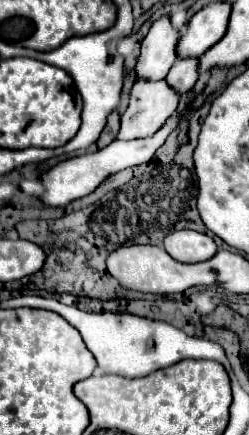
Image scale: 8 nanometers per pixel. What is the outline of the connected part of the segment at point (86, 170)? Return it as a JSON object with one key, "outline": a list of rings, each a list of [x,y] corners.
{"outline":[[[173,114],[167,124],[163,124],[153,136],[149,138],[135,138],[135,140],[115,140],[113,144],[109,144],[107,148],[103,150],[97,150],[93,154],[85,154],[85,156],[77,156],[77,158],[69,158],[65,162],[59,162],[55,168],[51,168],[49,172],[45,172],[41,176],[43,184],[45,184],[45,192],[41,194],[41,202],[47,204],[47,206],[53,206],[53,208],[59,208],[59,206],[65,206],[69,204],[71,200],[77,200],[77,198],[83,198],[87,194],[91,194],[107,176],[119,172],[119,170],[125,170],[125,168],[131,168],[131,166],[139,166],[139,164],[147,164],[153,154],[157,152],[157,148],[167,140],[167,136],[179,126],[181,122],[181,116],[183,114]]]}

